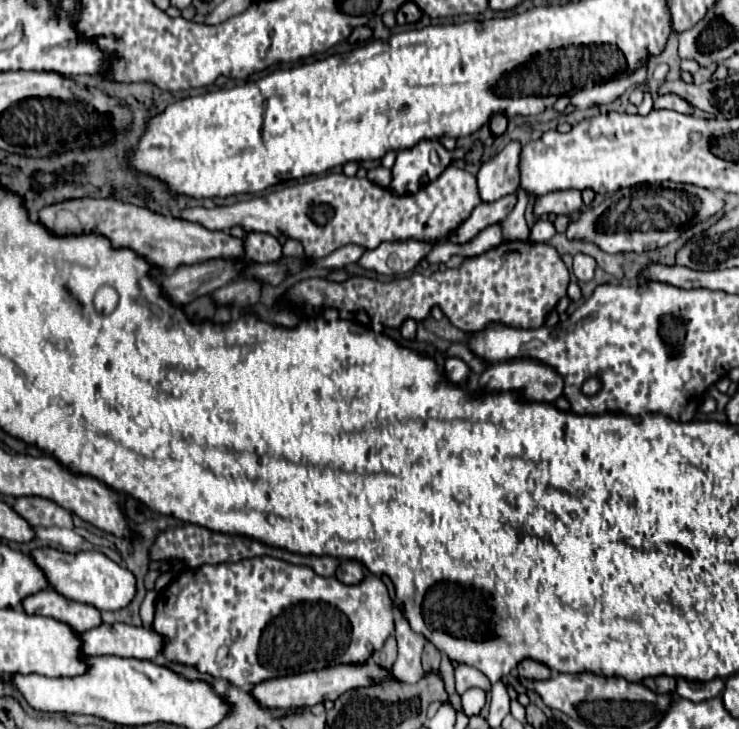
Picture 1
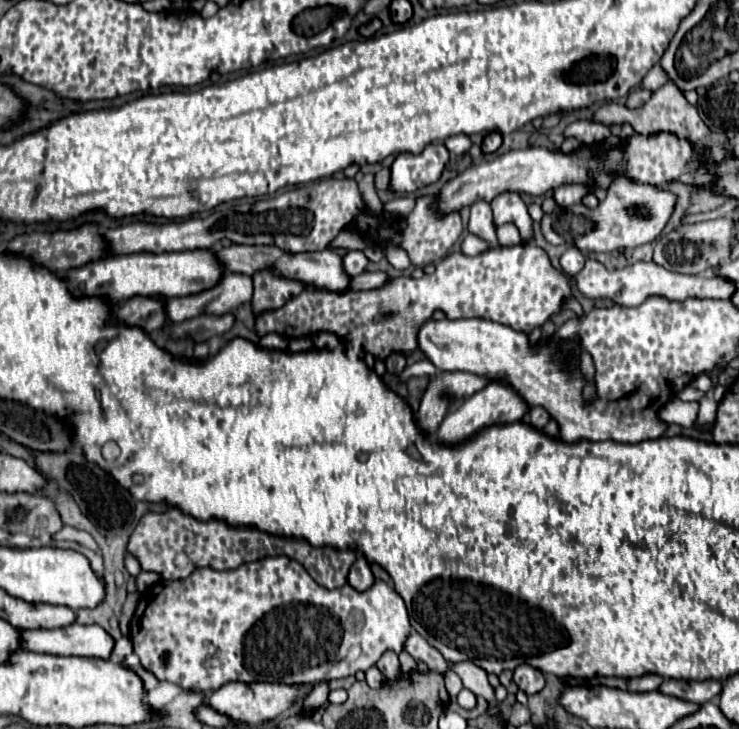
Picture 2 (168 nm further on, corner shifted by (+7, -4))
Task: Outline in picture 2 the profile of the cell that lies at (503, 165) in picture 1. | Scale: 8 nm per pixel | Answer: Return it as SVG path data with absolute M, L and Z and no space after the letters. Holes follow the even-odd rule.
M476 201L470 207L470 221L468 221L468 231L486 239L490 247L498 247L496 241L496 225L492 223L492 209L488 201Z

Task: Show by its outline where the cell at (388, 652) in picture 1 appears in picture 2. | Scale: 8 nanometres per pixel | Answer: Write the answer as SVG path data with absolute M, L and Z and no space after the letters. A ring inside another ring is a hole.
M386 651L380 659L378 659L378 663L376 663L376 667L390 679L390 677L394 677L396 675L396 671L398 671L398 655L394 653L394 651Z

